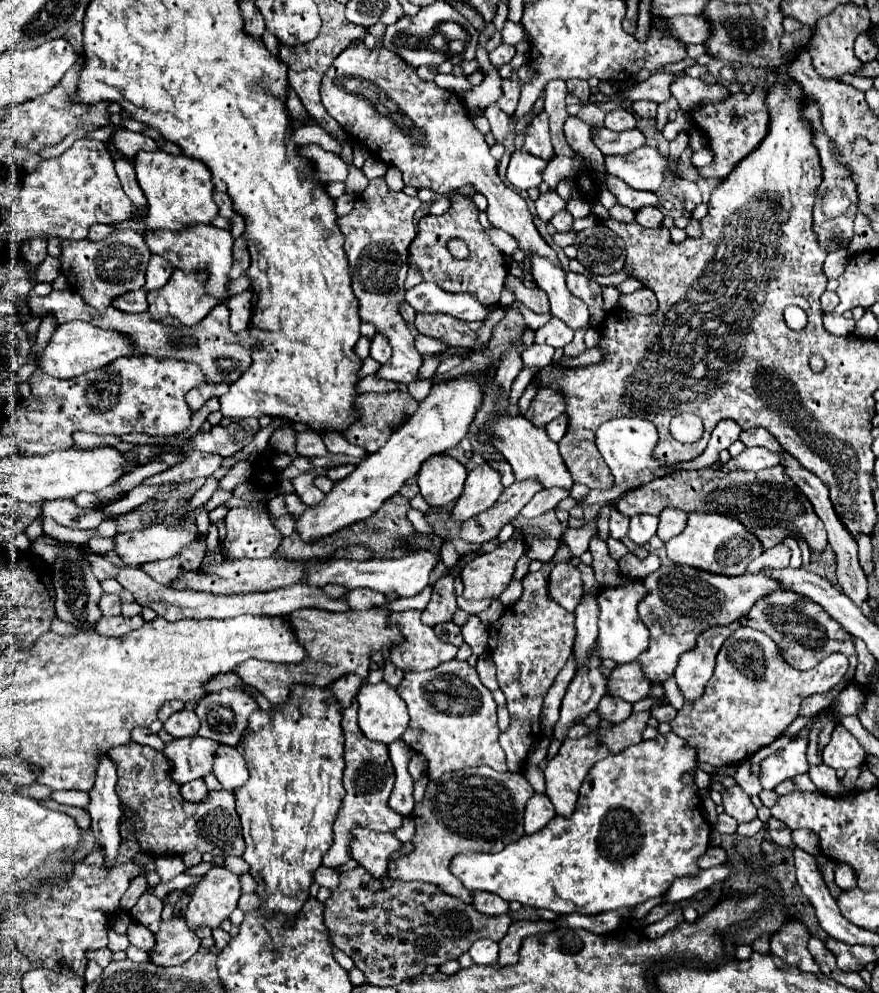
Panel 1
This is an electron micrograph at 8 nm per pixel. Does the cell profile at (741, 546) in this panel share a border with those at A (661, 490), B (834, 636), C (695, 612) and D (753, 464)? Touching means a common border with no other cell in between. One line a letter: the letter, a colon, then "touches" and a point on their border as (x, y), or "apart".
A: touches (737, 520)
B: apart
C: touches (707, 571)
D: apart

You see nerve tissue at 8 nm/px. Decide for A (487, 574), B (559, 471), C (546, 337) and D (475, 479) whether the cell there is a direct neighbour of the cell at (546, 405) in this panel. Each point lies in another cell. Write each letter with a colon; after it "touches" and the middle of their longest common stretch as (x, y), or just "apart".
A: apart
B: touches (532, 422)
C: apart
D: apart

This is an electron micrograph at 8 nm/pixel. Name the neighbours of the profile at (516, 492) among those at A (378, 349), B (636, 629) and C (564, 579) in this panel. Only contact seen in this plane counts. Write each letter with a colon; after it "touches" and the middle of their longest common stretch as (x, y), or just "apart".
A: apart
B: apart
C: apart

